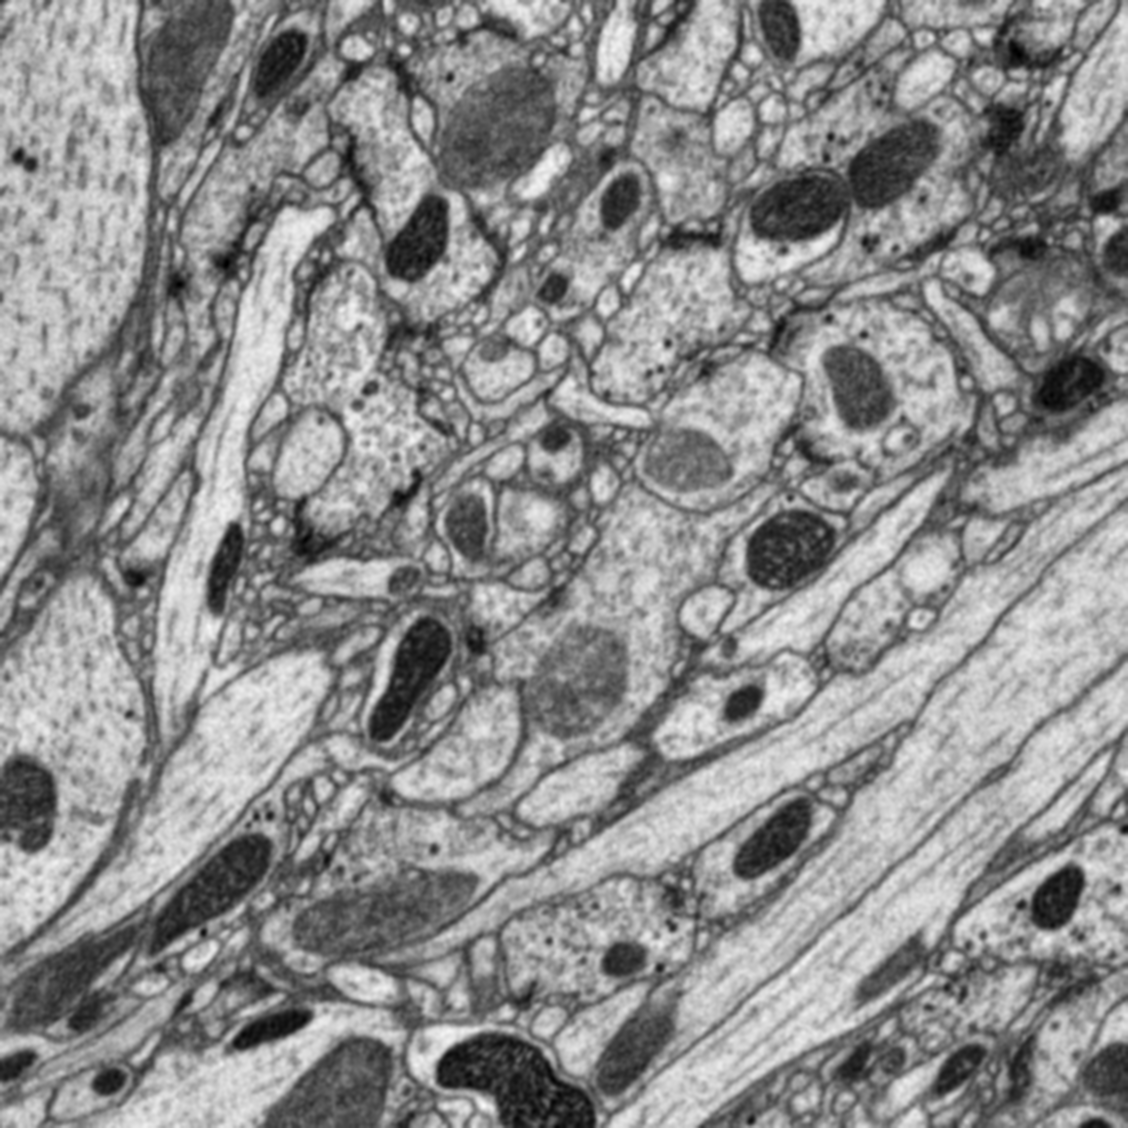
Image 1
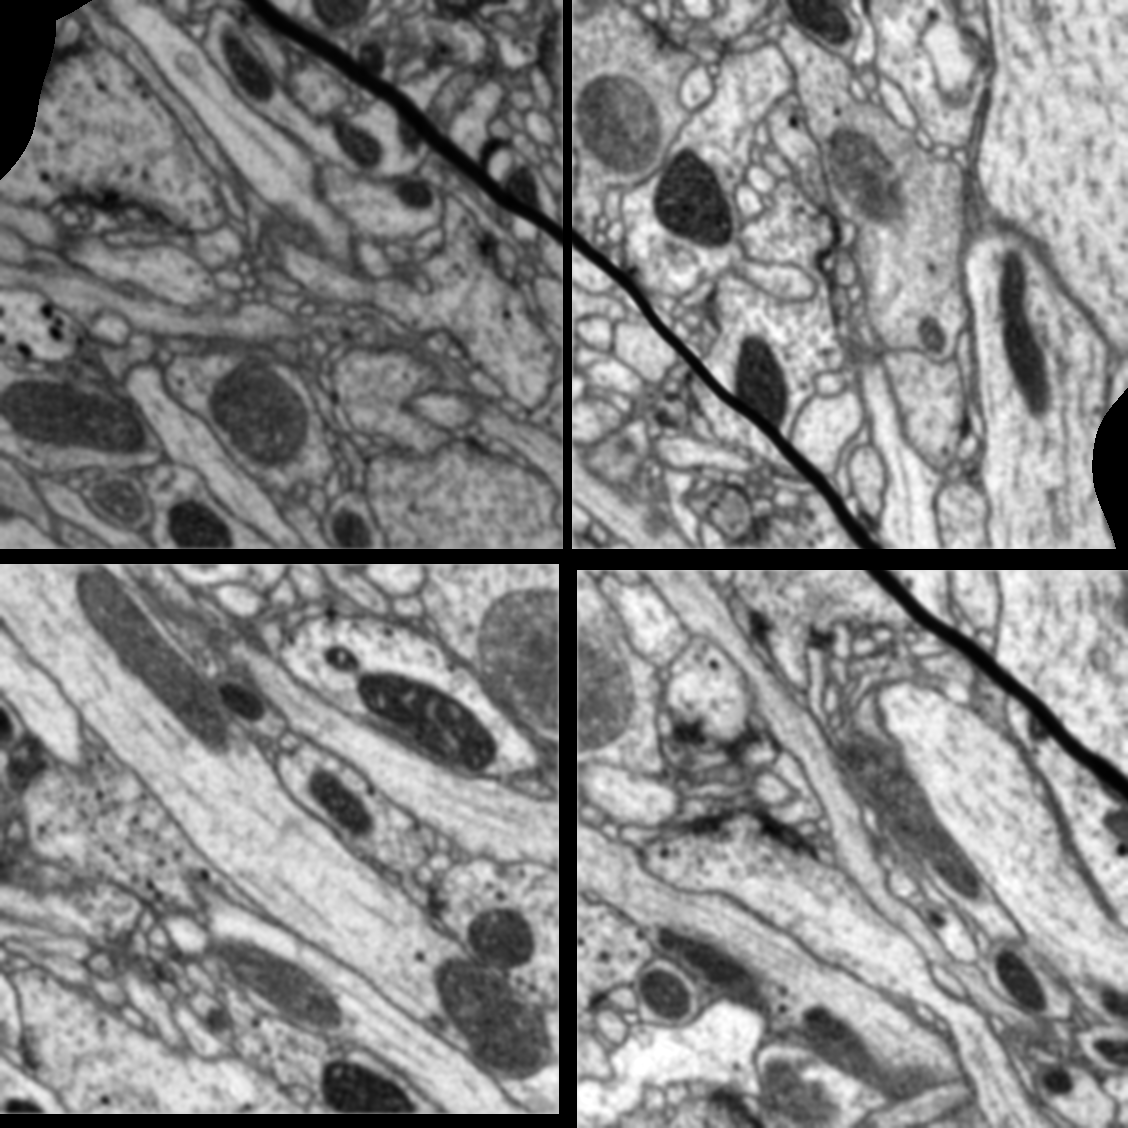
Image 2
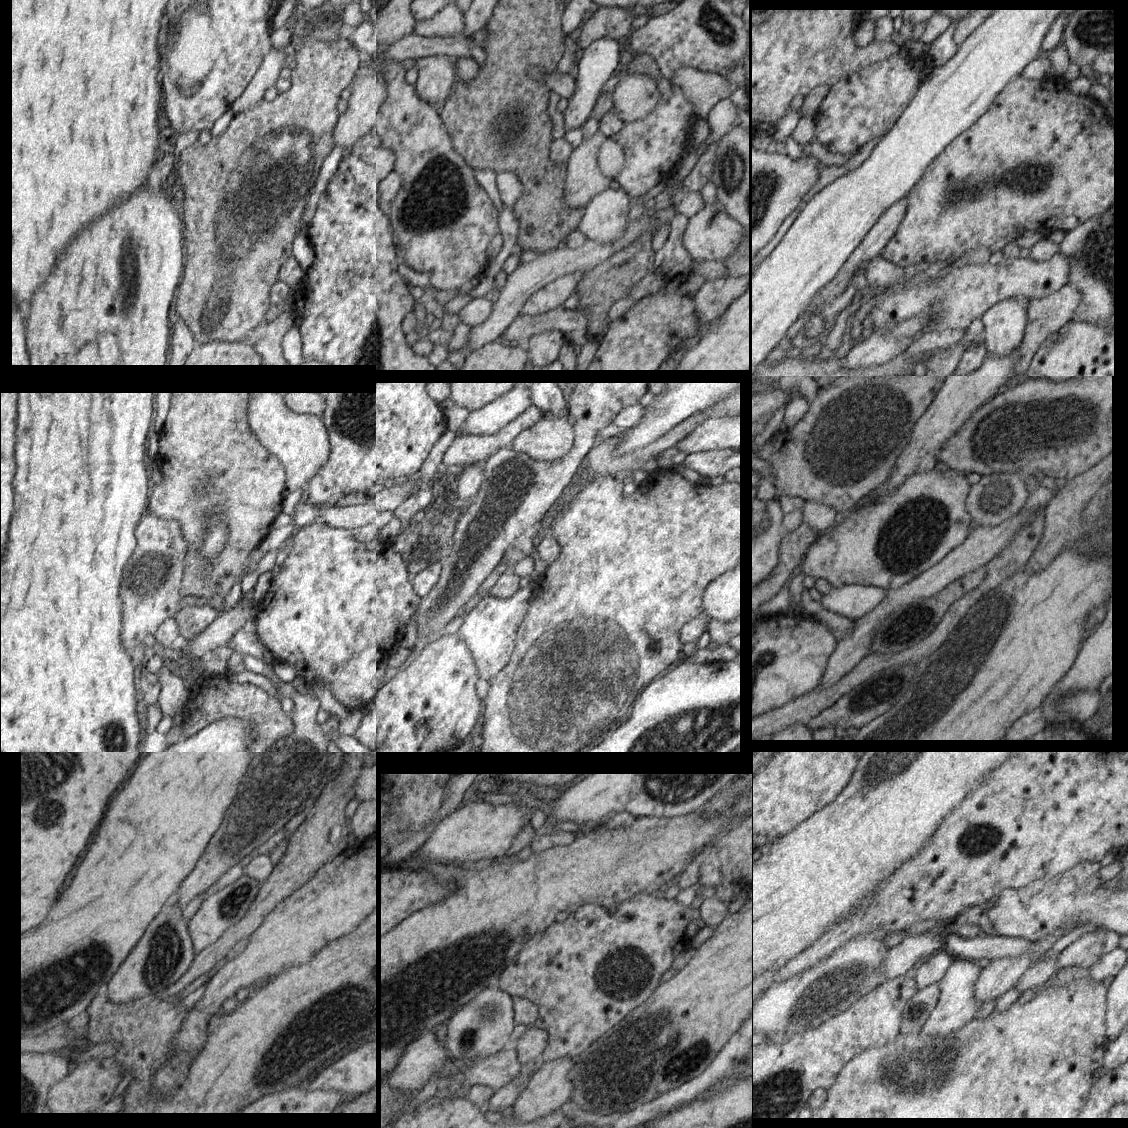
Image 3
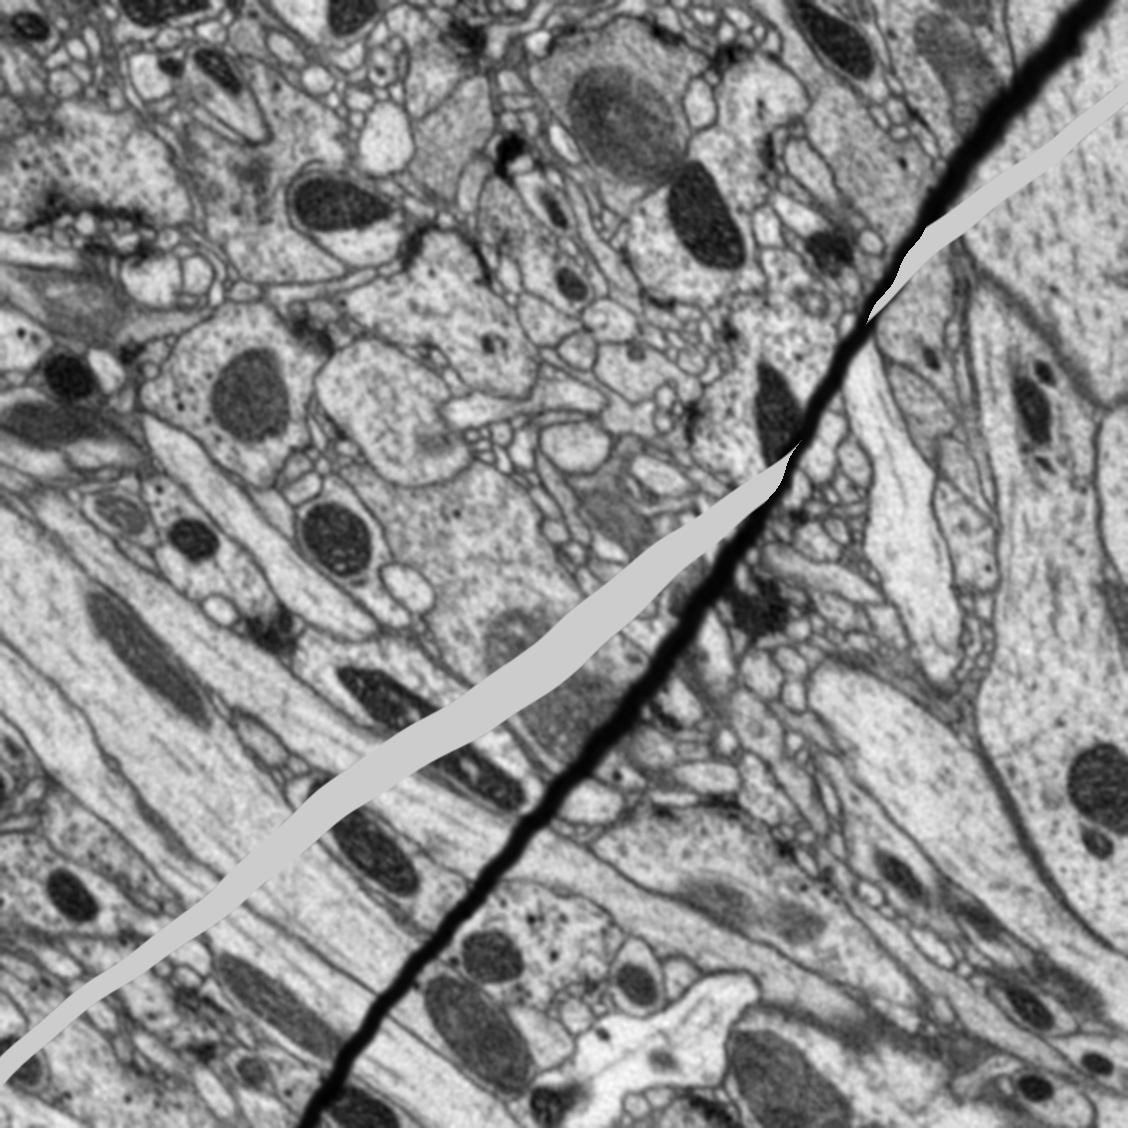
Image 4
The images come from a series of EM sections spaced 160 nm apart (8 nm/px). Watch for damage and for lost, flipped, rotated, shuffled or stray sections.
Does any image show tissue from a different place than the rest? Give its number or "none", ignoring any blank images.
none

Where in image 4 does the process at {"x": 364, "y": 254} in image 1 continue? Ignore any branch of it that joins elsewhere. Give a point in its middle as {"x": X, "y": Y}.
{"x": 766, "y": 225}

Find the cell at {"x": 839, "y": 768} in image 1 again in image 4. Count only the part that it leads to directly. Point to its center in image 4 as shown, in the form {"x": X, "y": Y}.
{"x": 269, "y": 750}

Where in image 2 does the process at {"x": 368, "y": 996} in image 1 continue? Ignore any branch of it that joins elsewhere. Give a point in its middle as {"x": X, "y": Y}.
{"x": 718, "y": 1047}

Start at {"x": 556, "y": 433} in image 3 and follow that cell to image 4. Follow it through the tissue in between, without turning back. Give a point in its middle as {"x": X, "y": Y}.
{"x": 574, "y": 449}

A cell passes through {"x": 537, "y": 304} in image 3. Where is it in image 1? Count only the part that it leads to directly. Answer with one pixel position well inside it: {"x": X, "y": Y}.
{"x": 601, "y": 241}

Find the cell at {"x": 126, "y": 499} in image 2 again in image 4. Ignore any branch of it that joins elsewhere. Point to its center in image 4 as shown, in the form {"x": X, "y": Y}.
{"x": 116, "y": 513}

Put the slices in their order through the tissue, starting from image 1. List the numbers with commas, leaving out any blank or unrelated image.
1, 4, 2, 3

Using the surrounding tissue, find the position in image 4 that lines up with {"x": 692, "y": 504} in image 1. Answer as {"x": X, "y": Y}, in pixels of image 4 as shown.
{"x": 425, "y": 489}

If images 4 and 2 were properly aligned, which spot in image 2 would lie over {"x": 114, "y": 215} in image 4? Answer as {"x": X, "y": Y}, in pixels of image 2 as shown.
{"x": 120, "y": 193}

